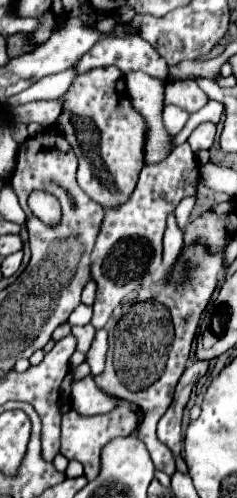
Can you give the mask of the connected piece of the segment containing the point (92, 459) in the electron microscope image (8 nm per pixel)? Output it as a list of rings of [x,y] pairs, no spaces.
[[[113,408],[109,414],[99,414],[93,418],[85,418],[77,414],[75,410],[69,410],[63,416],[61,422],[61,454],[65,454],[69,460],[79,460],[85,466],[85,478],[93,480],[99,474],[101,468],[101,450],[107,442],[119,436],[131,436],[137,428],[137,414],[129,408]]]

